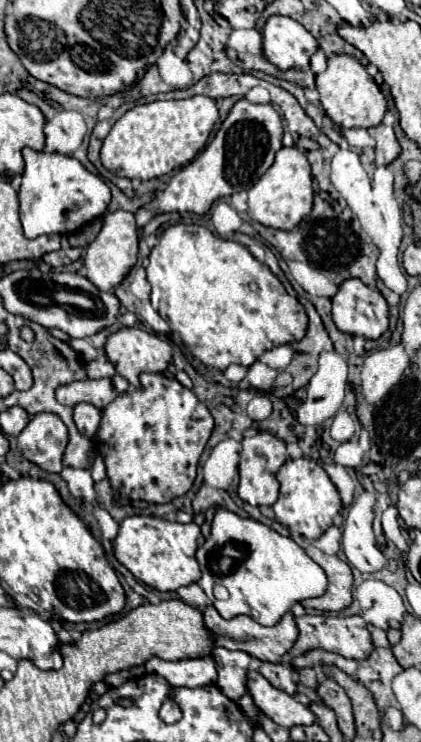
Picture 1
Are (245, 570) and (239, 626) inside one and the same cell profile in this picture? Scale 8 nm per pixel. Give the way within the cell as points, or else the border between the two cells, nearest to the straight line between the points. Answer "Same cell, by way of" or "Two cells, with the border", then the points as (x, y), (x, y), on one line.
Two cells, with the border (211, 604), (216, 607), (218, 613), (224, 619), (233, 619), (238, 615), (247, 615), (252, 617), (256, 623), (265, 626), (274, 626), (280, 621)

